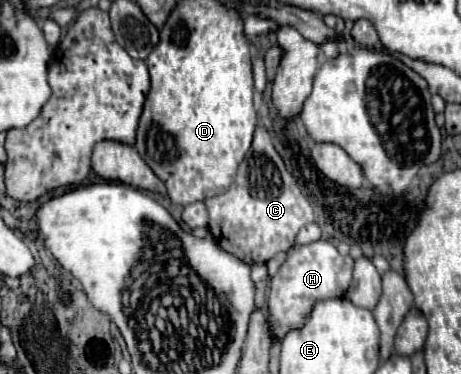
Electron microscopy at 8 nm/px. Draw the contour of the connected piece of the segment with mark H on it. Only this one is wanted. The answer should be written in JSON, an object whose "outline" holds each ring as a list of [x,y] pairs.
{"outline":[[[318,240],[308,246],[292,246],[286,262],[270,280],[268,308],[274,334],[282,338],[292,328],[300,328],[300,324],[304,324],[304,316],[312,310],[316,300],[344,296],[352,282],[352,264],[354,260],[350,256],[340,256],[336,246],[328,240]]]}

